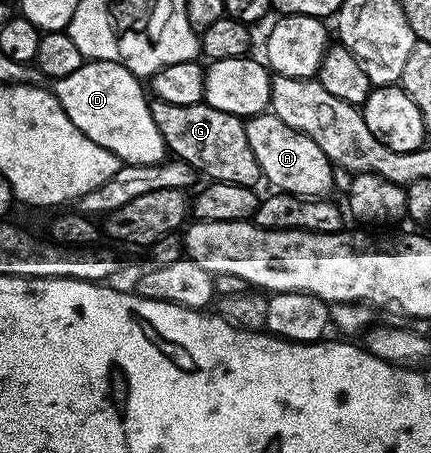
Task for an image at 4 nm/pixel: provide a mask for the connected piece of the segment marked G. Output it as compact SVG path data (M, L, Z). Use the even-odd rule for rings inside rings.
M154 100L150 102L150 111L152 112L152 120L156 120L156 128L160 128L160 136L166 141L167 151L169 151L173 157L179 158L181 162L188 163L199 175L207 174L207 179L215 182L231 182L232 184L240 184L241 186L249 186L251 188L257 187L257 182L261 183L263 181L260 164L256 164L256 155L252 152L252 147L248 144L248 132L246 131L245 121L235 116L235 114L220 112L220 108L212 108L206 105L205 101L200 101L196 104L168 104L167 102Z

